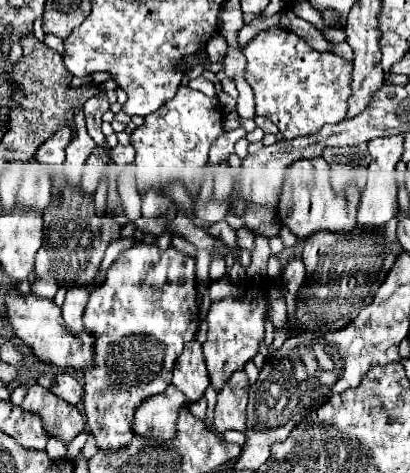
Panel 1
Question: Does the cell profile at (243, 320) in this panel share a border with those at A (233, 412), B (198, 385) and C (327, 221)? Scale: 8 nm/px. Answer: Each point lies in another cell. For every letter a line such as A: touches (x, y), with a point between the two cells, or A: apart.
A: touches (229, 378)
B: touches (205, 364)
C: apart

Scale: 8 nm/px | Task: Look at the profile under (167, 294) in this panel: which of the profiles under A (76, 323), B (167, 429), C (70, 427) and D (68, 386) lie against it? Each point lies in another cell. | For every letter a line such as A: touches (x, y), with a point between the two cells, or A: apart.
A: touches (85, 309)
B: touches (142, 403)
C: touches (84, 417)
D: touches (83, 393)

